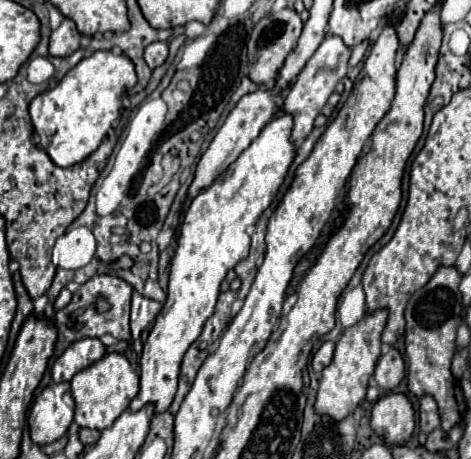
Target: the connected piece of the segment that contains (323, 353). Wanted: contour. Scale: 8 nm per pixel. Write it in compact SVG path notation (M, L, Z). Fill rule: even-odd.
M323 342L321 348L315 352L315 356L311 360L311 366L313 366L313 370L315 370L317 376L321 376L321 370L331 364L333 350L335 350L335 342Z

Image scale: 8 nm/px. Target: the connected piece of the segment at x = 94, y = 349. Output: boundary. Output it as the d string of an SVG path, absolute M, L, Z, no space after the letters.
M81 338L77 342L73 342L55 360L55 364L51 368L51 376L53 376L55 382L71 380L77 372L81 372L83 368L91 366L99 358L103 358L105 352L107 352L107 348L103 346L103 342L99 338Z

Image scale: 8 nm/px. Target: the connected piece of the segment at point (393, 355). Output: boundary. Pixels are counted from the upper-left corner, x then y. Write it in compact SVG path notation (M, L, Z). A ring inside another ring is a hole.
M389 348L387 354L383 354L375 366L375 382L383 392L391 392L399 386L399 382L405 376L405 364L401 354L395 348Z

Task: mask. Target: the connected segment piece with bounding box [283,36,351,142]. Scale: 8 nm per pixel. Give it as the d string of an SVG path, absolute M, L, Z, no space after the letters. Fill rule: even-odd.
M327 36L321 46L317 48L317 52L309 58L307 66L301 70L301 74L297 76L295 84L291 86L289 94L283 100L283 108L285 112L289 112L295 120L293 126L293 142L297 138L305 138L311 130L313 130L313 122L319 116L321 108L325 106L327 98L333 94L337 82L341 82L347 74L349 68L349 58L351 58L351 48L345 46L345 42L339 36Z

